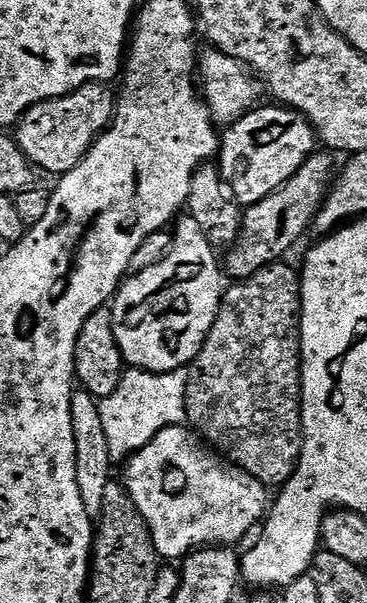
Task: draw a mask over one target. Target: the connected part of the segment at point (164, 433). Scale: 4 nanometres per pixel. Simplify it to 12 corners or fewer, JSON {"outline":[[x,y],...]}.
{"outline":[[186,426],[125,461],[122,484],[166,562],[237,545],[267,485]]}

